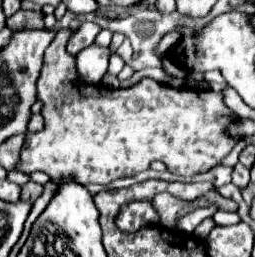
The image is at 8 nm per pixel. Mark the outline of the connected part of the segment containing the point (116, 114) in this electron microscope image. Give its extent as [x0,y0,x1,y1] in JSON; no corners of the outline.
[17,29,239,185]

